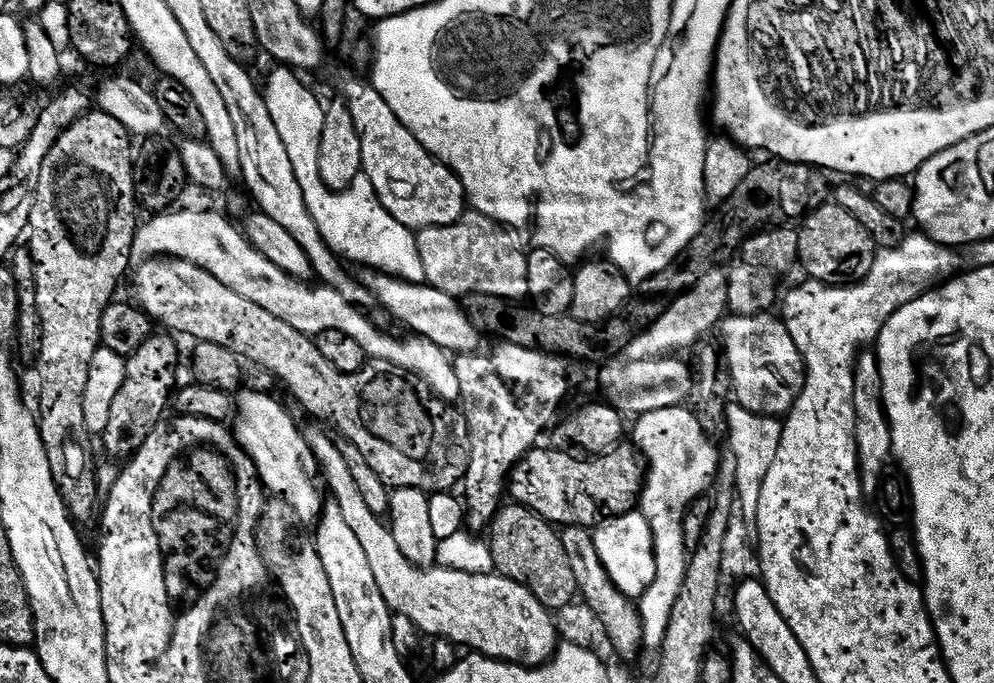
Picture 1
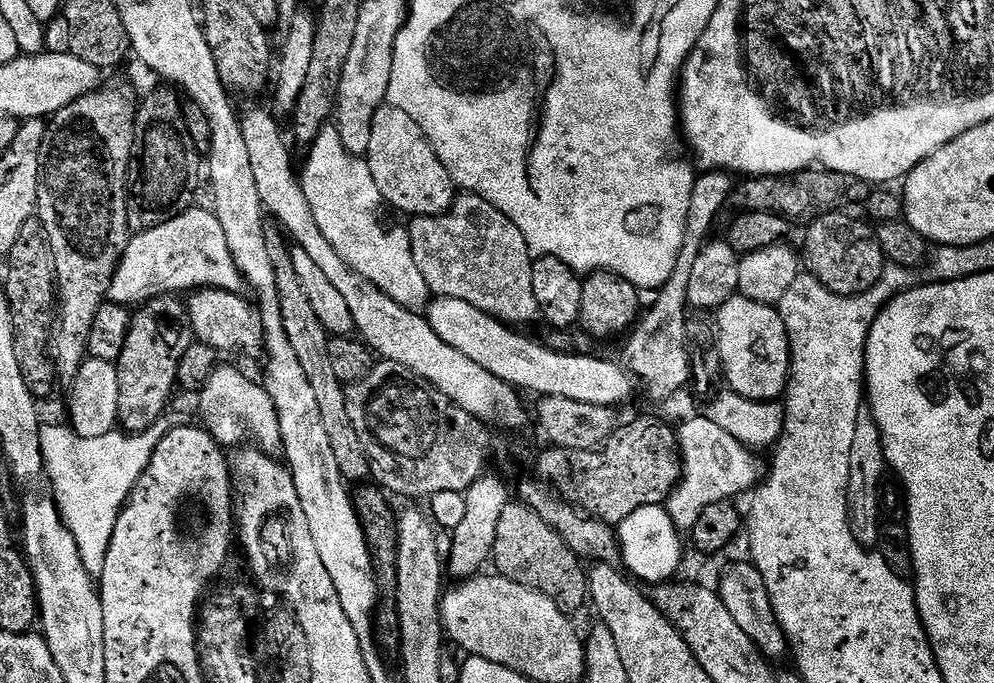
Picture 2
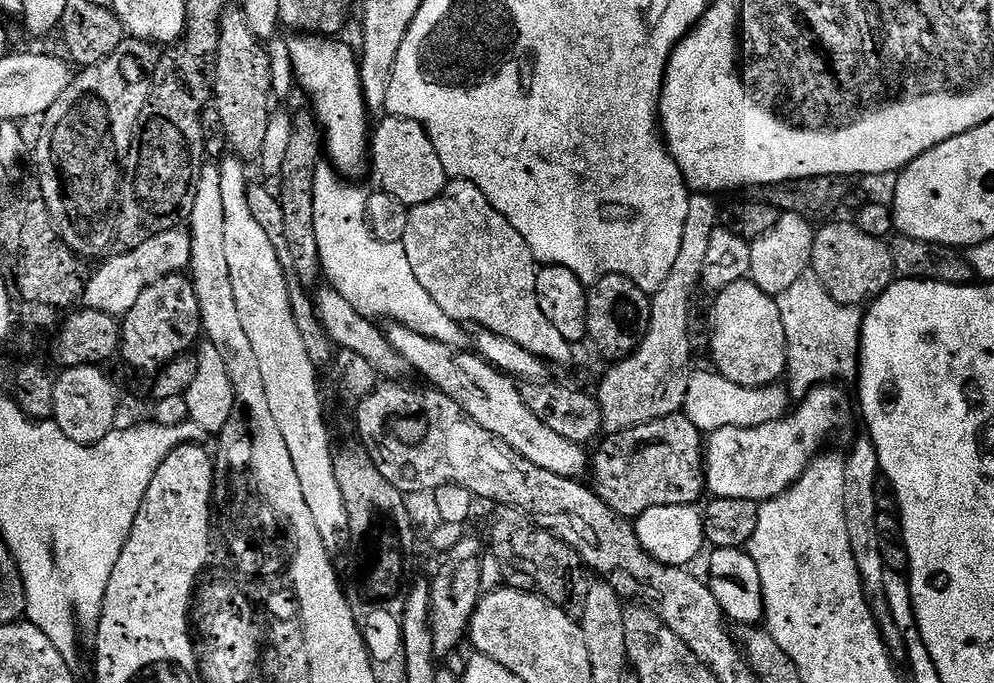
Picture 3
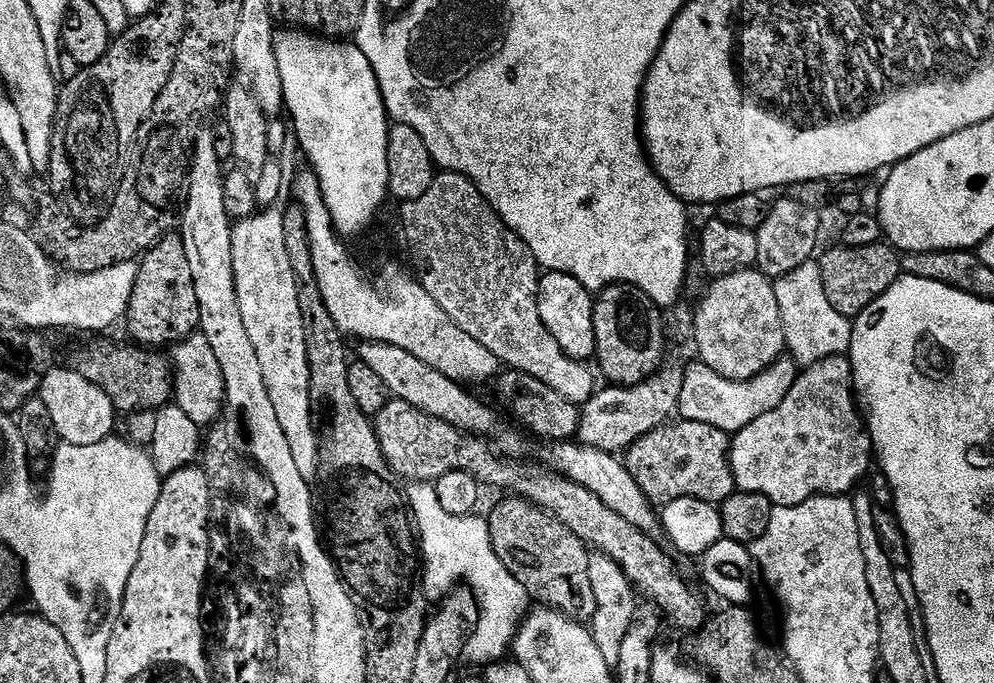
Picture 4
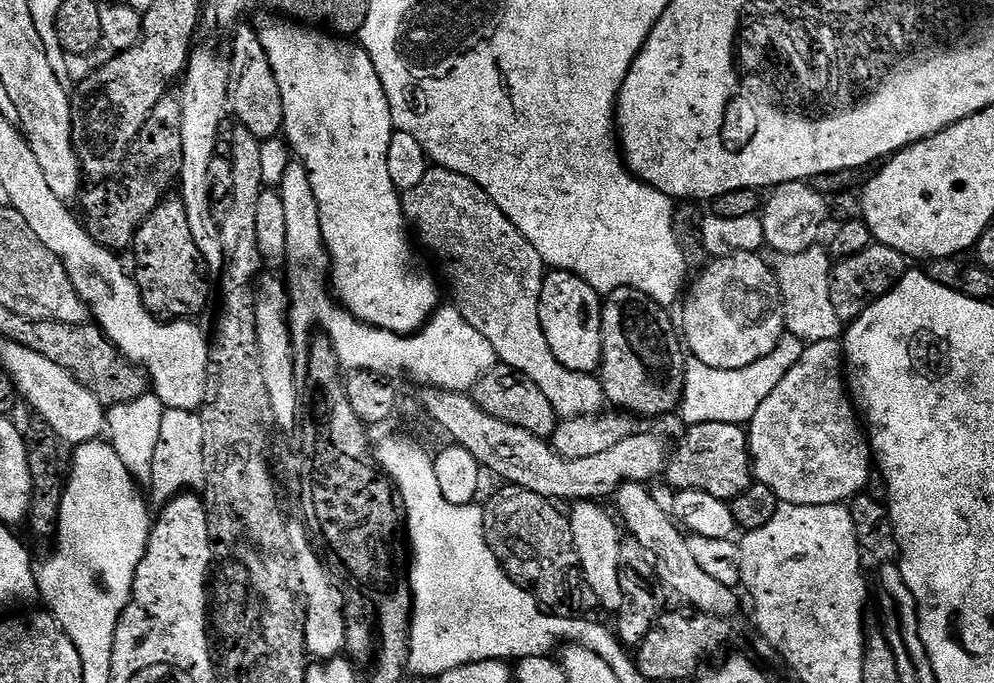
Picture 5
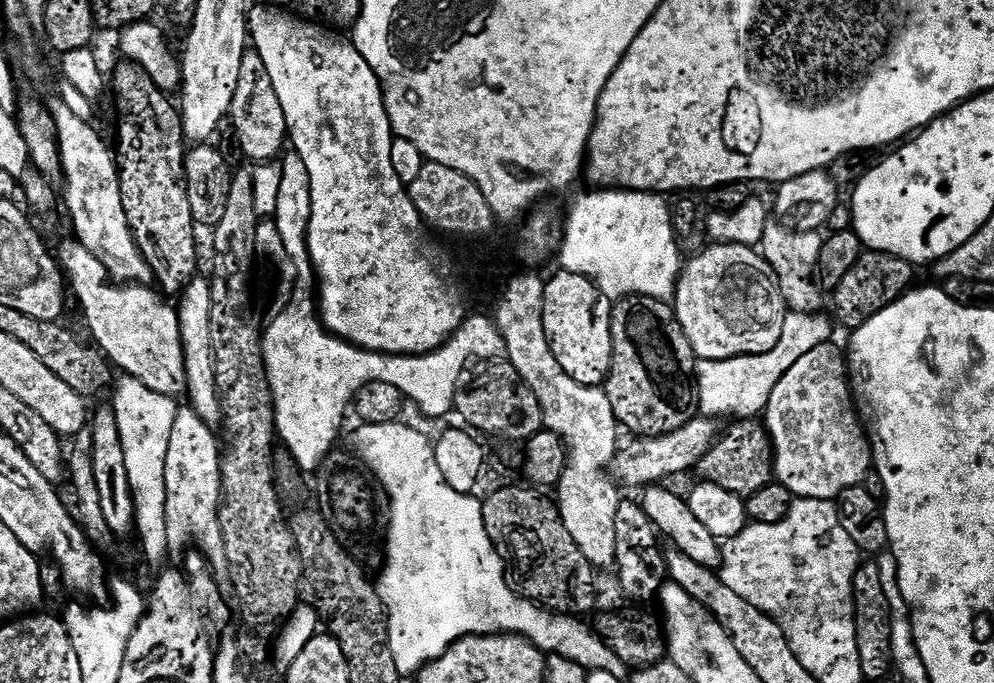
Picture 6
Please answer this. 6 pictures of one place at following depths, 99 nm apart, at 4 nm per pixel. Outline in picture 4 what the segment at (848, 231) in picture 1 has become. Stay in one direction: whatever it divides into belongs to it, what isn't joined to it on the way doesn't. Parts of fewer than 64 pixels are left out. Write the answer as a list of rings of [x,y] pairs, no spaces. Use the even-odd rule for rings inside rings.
[[[887,242],[874,246],[835,246],[818,263],[822,270],[822,286],[826,290],[826,298],[830,298],[830,306],[838,310],[838,314],[849,318],[860,315],[870,302],[874,302],[902,275],[902,256],[897,249]]]

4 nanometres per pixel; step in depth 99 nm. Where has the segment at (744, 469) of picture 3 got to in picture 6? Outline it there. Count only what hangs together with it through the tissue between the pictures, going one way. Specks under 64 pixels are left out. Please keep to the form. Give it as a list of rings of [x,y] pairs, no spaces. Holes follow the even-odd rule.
[[[836,342],[814,346],[814,350],[810,350],[810,354],[798,358],[798,362],[794,362],[794,366],[790,366],[790,370],[786,370],[786,374],[782,374],[782,382],[778,382],[778,386],[774,386],[774,394],[770,394],[770,402],[764,408],[762,423],[768,429],[768,436],[772,439],[772,459],[774,461],[775,479],[782,486],[786,486],[786,490],[790,490],[793,497],[802,500],[835,501],[842,494],[842,490],[861,487],[867,476],[867,472],[874,468],[872,463],[872,443],[868,440],[867,431],[856,411],[856,406],[852,398],[852,386],[848,375],[848,361],[845,353],[842,351],[841,345],[839,348]]]

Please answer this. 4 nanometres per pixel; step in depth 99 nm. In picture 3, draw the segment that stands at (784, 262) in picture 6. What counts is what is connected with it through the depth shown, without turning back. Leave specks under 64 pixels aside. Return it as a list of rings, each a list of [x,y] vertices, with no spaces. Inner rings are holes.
[[[814,275],[798,278],[790,290],[777,299],[786,329],[788,343],[788,370],[786,387],[793,401],[799,402],[810,390],[820,384],[855,381],[860,370],[860,325],[862,312],[859,307],[839,304],[830,298],[828,291]]]

